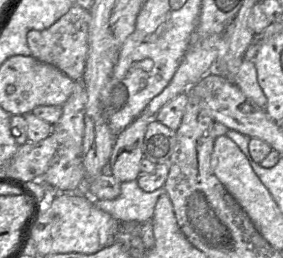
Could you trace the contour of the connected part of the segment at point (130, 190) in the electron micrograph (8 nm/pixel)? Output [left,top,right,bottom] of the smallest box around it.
[94,180,165,222]

